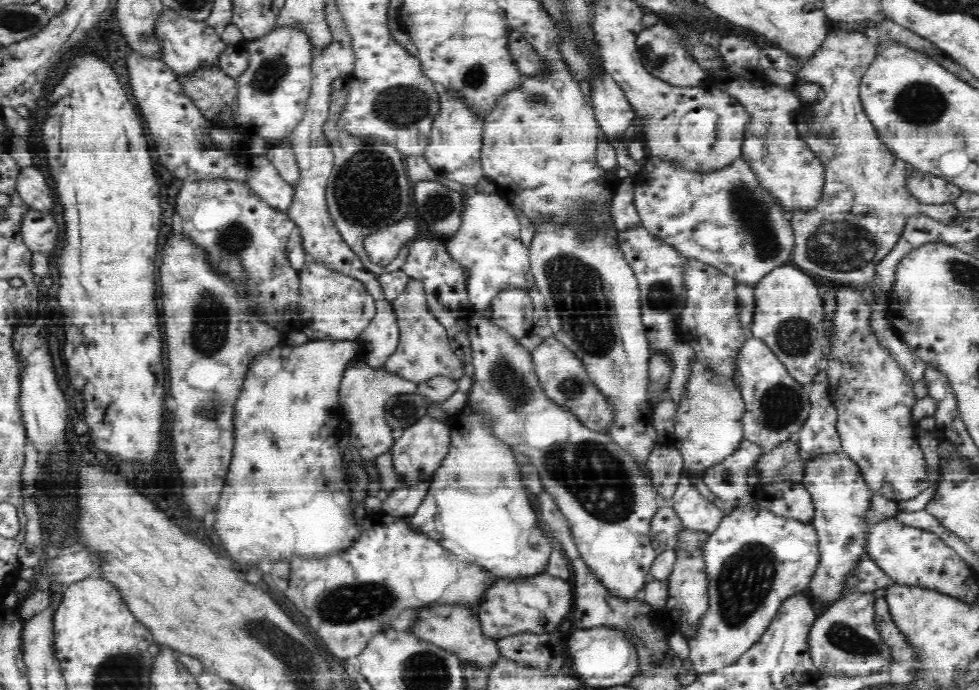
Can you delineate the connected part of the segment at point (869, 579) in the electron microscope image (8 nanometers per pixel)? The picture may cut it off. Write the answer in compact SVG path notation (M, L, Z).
M864 557L855 571L856 574L849 578L849 590L854 593L872 592L895 583L895 580L870 557Z

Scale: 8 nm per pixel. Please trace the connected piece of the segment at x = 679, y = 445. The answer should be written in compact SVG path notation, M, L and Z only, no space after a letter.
M693 364L693 375L687 385L689 393L676 410L674 445L682 455L685 472L703 472L738 448L743 438L740 418L744 406L734 383L709 376L700 365Z

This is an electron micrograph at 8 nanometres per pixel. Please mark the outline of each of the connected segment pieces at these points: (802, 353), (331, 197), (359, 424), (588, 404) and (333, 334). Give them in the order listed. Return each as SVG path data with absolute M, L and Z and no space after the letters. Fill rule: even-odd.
M792 263L780 266L768 275L756 290L756 314L751 324L751 337L761 339L784 363L790 376L810 389L823 369L827 348L828 327L825 324L824 298L816 278Z
M340 77L329 84L332 85L329 119L324 129L335 154L335 168L327 184L327 201L332 218L335 219L343 239L356 251L356 254L359 254L368 271L380 276L385 272L400 270L409 253L408 241L402 244L398 256L386 267L379 267L371 261L364 248L364 241L380 229L399 224L406 219L414 206L414 183L406 174L404 156L393 143L387 143L383 138L371 134L352 134L347 130L343 122L343 112L351 92L351 85L348 84L348 79Z
M360 356L350 359L344 370L339 390L339 403L343 409L343 419L351 426L349 444L355 446L366 461L374 460L379 470L381 483L386 490L396 490L405 486L401 474L393 463L393 442L396 434L386 422L385 405L392 395L414 394L419 389L415 382L390 374L384 369L377 371L366 365Z
M554 334L544 338L542 344L536 346L531 353L540 384L553 402L571 414L576 414L576 417L584 422L584 426L588 426L596 432L608 433L610 427L616 424L618 409L616 409L616 405L612 405L610 397L594 384L585 364L578 356L558 341Z
M308 257L304 262L304 267L299 271L300 274L300 312L299 320L303 322L302 331L310 334L310 339L315 338L322 341L344 341L356 340L359 335L367 328L370 321L377 312L376 299L372 297L372 292L359 279L351 275L344 274L343 271L332 269L330 262L323 259Z

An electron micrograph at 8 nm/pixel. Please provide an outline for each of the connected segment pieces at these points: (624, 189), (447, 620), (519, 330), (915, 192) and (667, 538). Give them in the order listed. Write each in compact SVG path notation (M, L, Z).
M629 176L614 186L614 195L610 206L610 219L619 231L642 227L642 221L632 204L634 183Z
M460 605L424 609L420 613L419 624L412 632L419 638L442 646L446 650L454 650L461 660L479 662L479 666L483 666L483 668L488 668L501 655L495 641L481 636L479 619L472 617L472 613L468 613L468 609L464 609Z
M509 287L502 290L489 308L499 325L518 340L534 330L534 306L528 289Z
M916 167L906 172L904 187L910 196L925 205L953 203L963 191L946 176L938 176L930 170L926 171Z
M663 504L651 520L651 547L657 554L675 549L679 544L679 534L685 530L673 505Z

